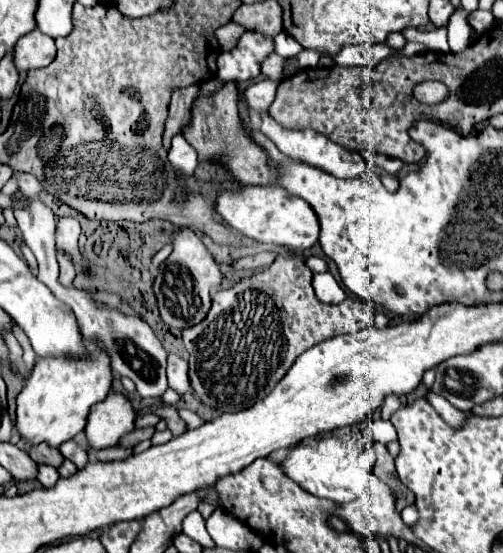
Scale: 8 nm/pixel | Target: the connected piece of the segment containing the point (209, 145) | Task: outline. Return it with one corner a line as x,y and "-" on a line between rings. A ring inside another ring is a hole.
226,81
212,95
196,97
190,111
190,121
188,125
184,125
182,137
198,151
198,157
202,161
218,159
224,165
228,165
228,169
240,179
242,185
272,185
278,181
278,173
276,169
272,169
266,151
260,149
260,145
254,143
254,139
242,127
238,119
236,101
238,91
234,87
234,81

